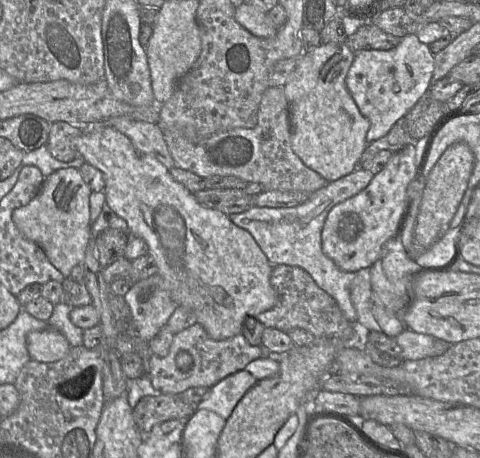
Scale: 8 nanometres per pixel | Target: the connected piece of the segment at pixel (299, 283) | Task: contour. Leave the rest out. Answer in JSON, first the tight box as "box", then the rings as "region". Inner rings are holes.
{"box":[256,264,352,344],"region":[[[284,264],[273,265],[270,283],[276,291],[277,303],[256,317],[265,327],[286,333],[300,328],[309,331],[315,338],[332,338],[345,341],[345,344],[352,341],[352,324],[345,318],[336,301],[305,270]]]}

